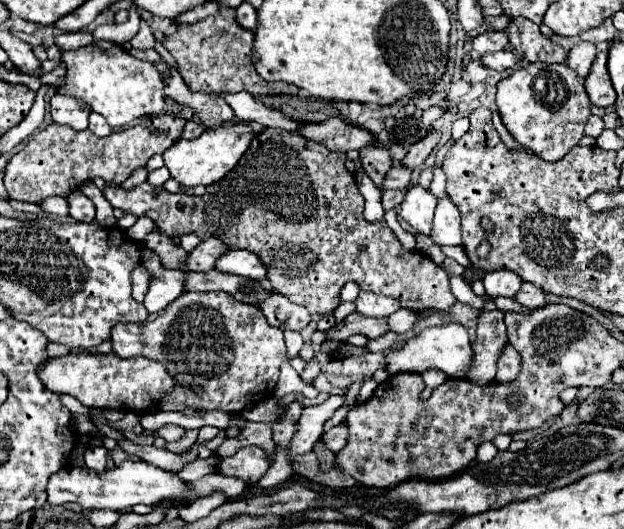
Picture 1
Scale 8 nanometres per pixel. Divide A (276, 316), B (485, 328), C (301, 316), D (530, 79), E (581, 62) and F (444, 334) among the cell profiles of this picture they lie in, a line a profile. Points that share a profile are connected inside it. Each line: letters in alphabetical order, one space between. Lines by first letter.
A C
B
D
E
F

